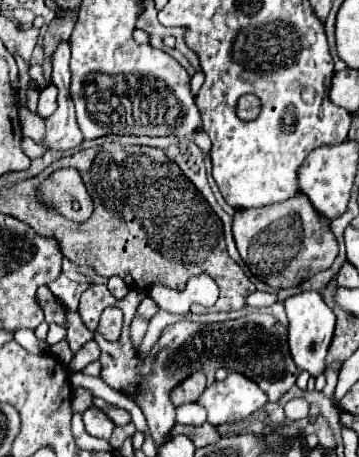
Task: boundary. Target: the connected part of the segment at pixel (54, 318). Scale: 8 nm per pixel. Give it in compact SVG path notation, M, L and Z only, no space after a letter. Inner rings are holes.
M40 287L36 297L40 301L40 307L44 309L46 321L66 327L66 307L60 303L60 299L48 287Z

